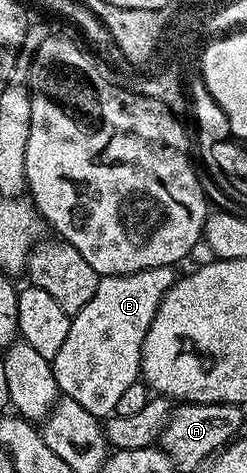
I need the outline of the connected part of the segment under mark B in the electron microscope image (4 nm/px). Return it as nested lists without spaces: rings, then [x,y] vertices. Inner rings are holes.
[[[171,266],[101,277],[98,292],[94,292],[94,297],[82,308],[82,312],[71,315],[70,332],[66,332],[62,348],[58,348],[58,356],[50,360],[57,388],[63,397],[78,400],[78,404],[82,404],[86,412],[101,420],[115,415],[118,399],[126,393],[130,384],[134,384],[141,377],[140,357],[146,332],[162,304],[165,292],[173,286],[177,277],[177,271]]]

